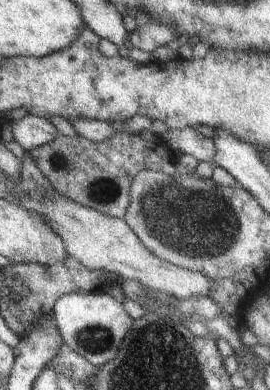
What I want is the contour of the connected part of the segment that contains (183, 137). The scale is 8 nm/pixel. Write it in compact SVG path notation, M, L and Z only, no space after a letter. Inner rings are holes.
M194 127L171 128L159 140L178 154L190 154L198 161L211 162L216 156L215 142Z

